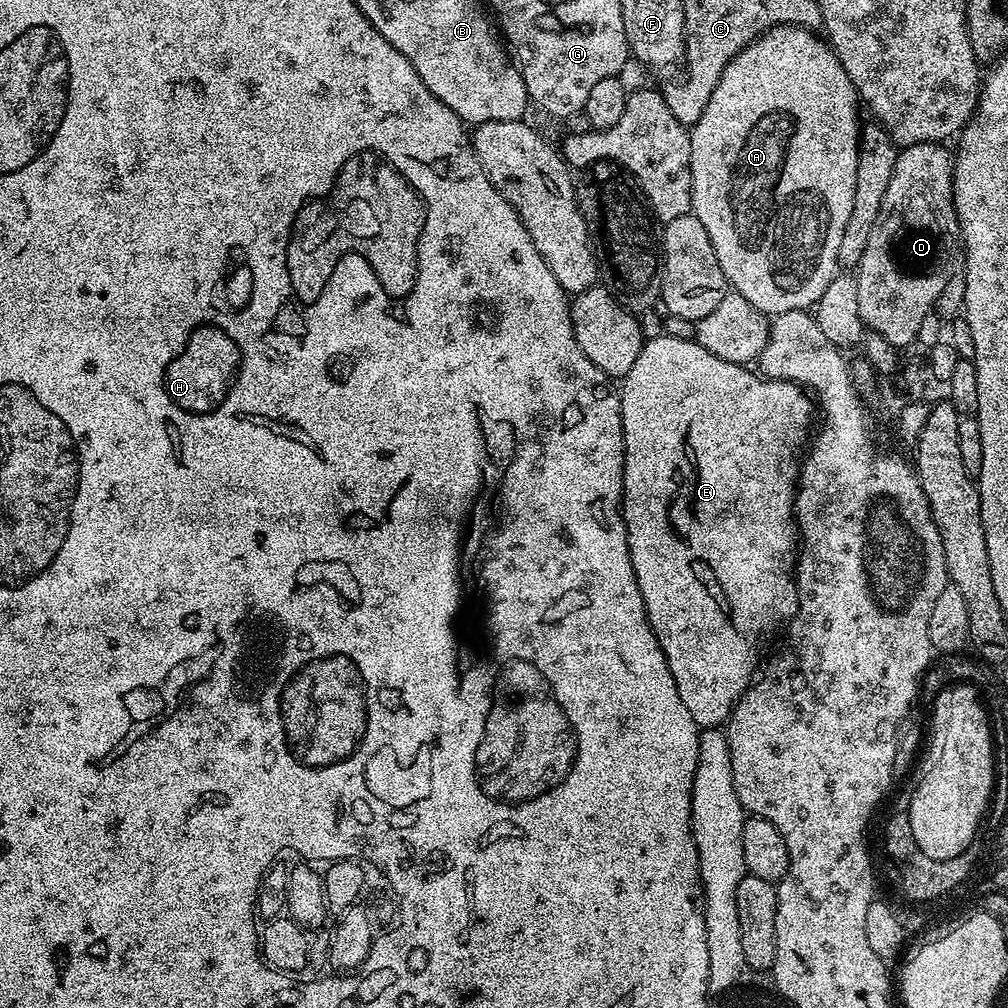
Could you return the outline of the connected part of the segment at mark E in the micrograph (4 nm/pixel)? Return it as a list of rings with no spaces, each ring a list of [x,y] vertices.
[[[666,335],[653,336],[645,339],[644,349],[638,354],[634,366],[630,366],[628,373],[623,376],[621,384],[624,385],[619,385],[618,388],[624,431],[622,511],[628,535],[630,562],[634,566],[634,578],[638,582],[642,602],[646,606],[648,621],[666,654],[670,674],[674,674],[678,698],[682,698],[686,710],[690,710],[690,718],[694,718],[694,722],[699,724],[701,729],[720,728],[732,715],[732,707],[740,701],[744,691],[758,675],[758,669],[761,667],[760,655],[763,654],[764,647],[771,642],[772,635],[780,627],[781,631],[796,617],[796,611],[800,609],[800,595],[796,589],[796,489],[802,463],[800,455],[805,451],[813,431],[814,400],[801,385],[793,381],[770,380],[763,374],[757,374],[755,371],[752,373],[752,370],[742,364],[722,362],[722,358],[714,358],[710,350],[702,350],[702,346],[698,346],[695,340],[670,338]]]

